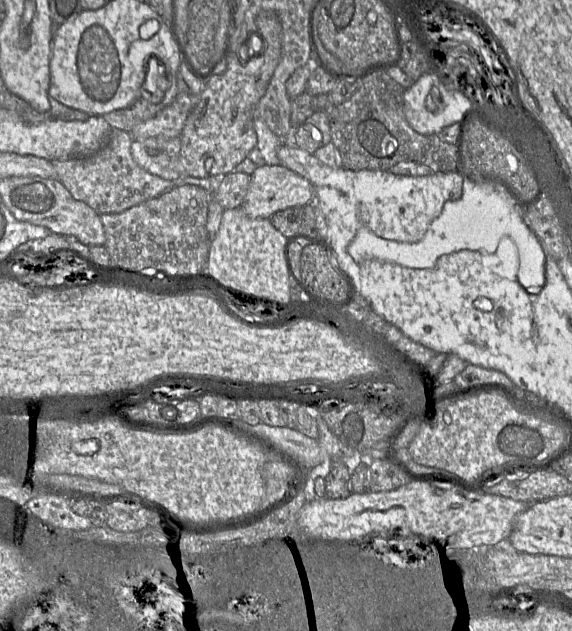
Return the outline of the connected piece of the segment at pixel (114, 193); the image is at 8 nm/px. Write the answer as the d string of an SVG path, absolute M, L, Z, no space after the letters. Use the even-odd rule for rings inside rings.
M113 130L108 142L89 156L52 160L57 179L73 198L99 214L121 213L176 186L176 182L151 174L135 162L131 154L133 140L130 131Z

